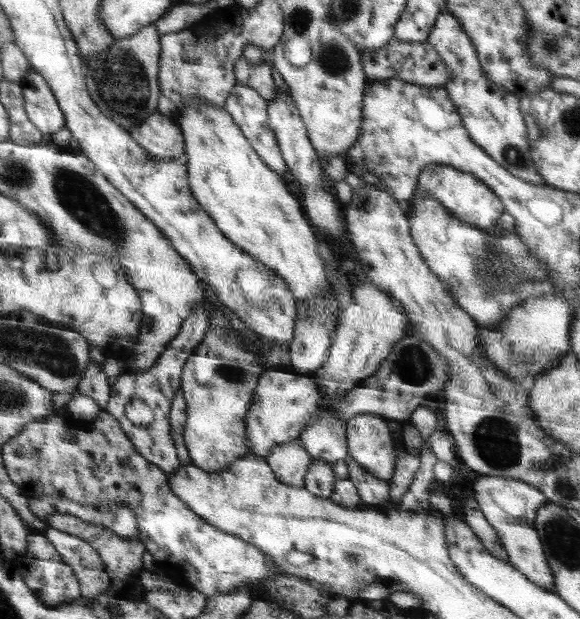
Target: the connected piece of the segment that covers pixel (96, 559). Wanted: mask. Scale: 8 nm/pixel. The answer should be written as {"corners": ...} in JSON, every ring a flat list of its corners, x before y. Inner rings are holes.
{"corners":[[48,527,43,533,63,559,72,566,80,582,82,598,96,598,110,590,111,579,105,573,105,565,97,553,87,542]]}

